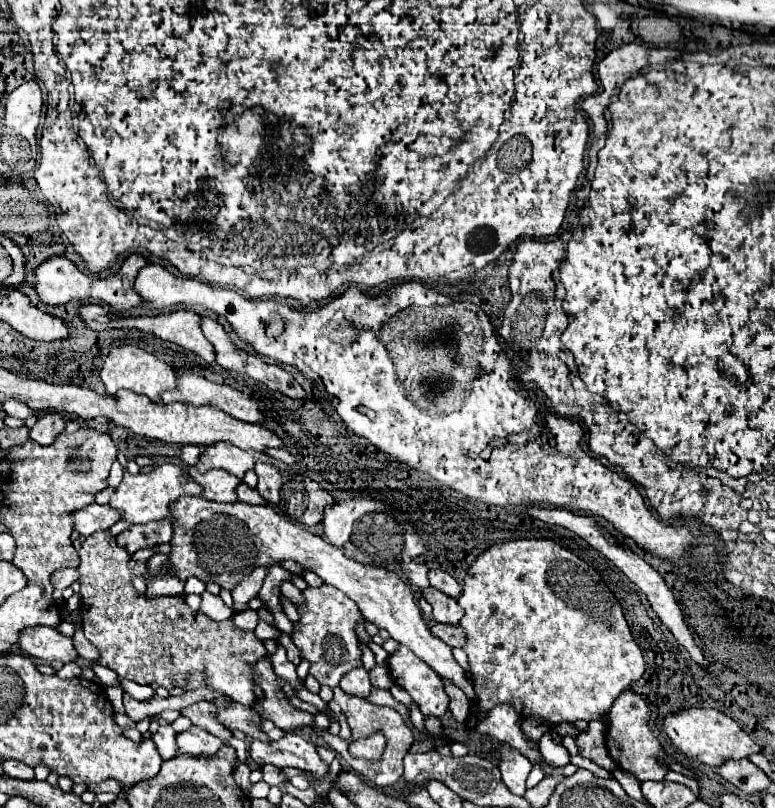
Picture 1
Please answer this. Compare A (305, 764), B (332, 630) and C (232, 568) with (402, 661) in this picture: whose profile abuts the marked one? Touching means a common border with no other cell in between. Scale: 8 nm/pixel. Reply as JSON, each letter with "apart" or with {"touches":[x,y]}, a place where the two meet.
{"A":"apart","B":"apart","C":{"touches":[423,661]}}

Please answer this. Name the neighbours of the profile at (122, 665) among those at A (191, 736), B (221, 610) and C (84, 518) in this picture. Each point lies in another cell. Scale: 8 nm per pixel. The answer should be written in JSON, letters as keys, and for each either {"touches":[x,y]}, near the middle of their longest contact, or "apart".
{"A":"apart","B":{"touches":[212,618]},"C":{"touches":[95,532]}}

